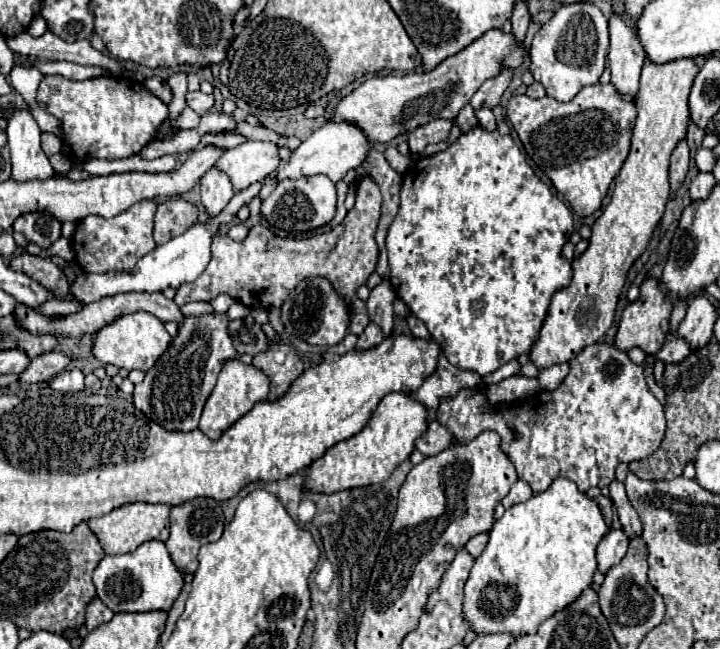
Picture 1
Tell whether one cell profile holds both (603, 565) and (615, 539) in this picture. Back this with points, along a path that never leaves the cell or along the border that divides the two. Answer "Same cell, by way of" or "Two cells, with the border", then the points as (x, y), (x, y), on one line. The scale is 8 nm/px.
Same cell, by way of (606, 552)

